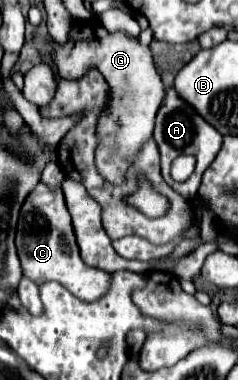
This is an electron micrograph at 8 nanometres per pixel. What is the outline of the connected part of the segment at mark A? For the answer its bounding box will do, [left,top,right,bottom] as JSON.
[154,87,222,199]

